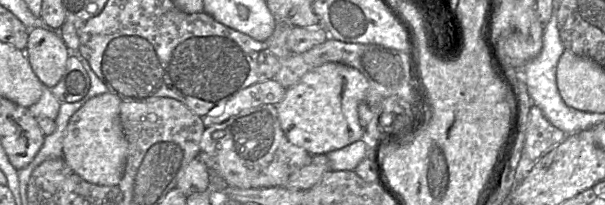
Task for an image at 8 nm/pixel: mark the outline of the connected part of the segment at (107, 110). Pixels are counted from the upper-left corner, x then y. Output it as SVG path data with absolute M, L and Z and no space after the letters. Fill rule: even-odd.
M110 92L97 95L88 100L70 118L63 140L63 159L82 179L101 186L118 186L124 172L128 143L123 132L119 106L122 100Z

